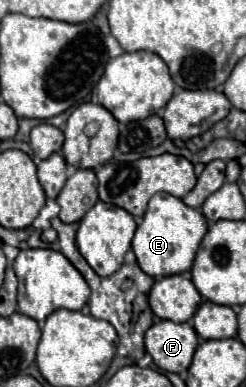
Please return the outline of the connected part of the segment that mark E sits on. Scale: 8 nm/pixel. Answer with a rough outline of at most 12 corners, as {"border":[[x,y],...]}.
{"border":[[157,192],[133,236],[149,276],[189,272],[205,216]]}

